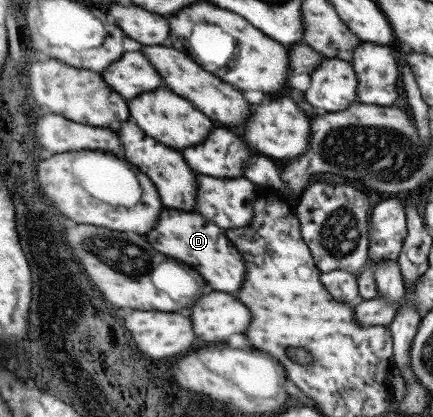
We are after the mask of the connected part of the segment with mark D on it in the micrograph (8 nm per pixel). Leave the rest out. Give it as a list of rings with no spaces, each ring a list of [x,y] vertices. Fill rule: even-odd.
[[[163,209],[159,213],[157,223],[151,227],[151,231],[147,233],[146,237],[147,243],[155,251],[197,269],[197,273],[203,277],[203,281],[213,291],[233,293],[233,291],[239,289],[241,279],[245,275],[241,255],[227,241],[227,238],[223,235],[223,230],[220,227],[215,227],[215,224],[211,221],[201,219],[195,213],[185,213],[185,211],[177,211],[177,209]]]

